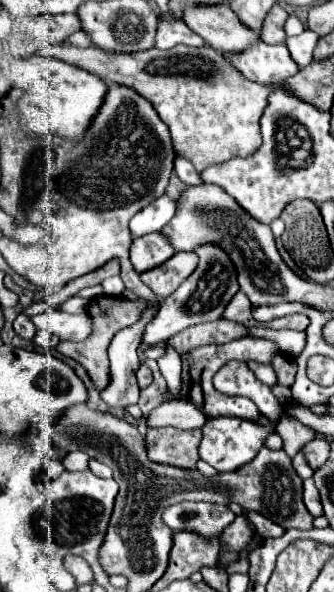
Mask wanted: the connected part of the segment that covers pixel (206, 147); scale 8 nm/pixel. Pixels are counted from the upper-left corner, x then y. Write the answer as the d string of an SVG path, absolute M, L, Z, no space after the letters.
M55 44L53 56L91 70L91 74L103 78L107 84L127 86L147 98L159 118L169 126L175 150L189 158L199 172L231 158L247 158L261 146L259 118L265 110L269 88L245 80L209 46L175 46L171 50L151 48L135 54L113 54L95 46L75 48Z

